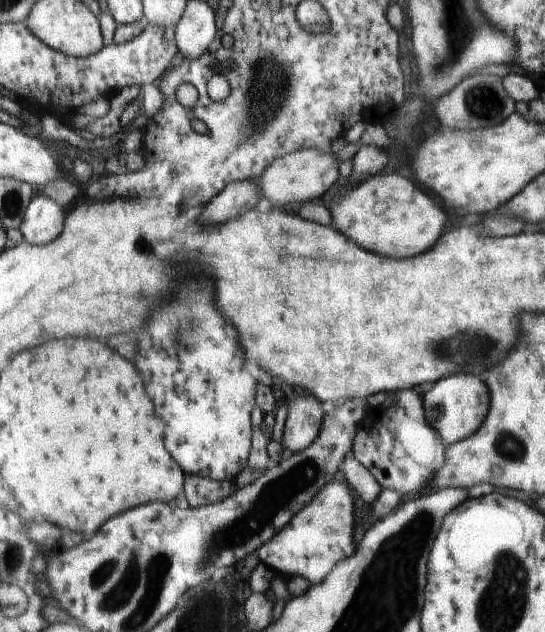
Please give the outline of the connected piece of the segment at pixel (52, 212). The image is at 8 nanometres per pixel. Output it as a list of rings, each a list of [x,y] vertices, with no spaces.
[[[43,194],[30,200],[18,229],[26,243],[48,245],[60,236],[65,221],[60,203]]]

